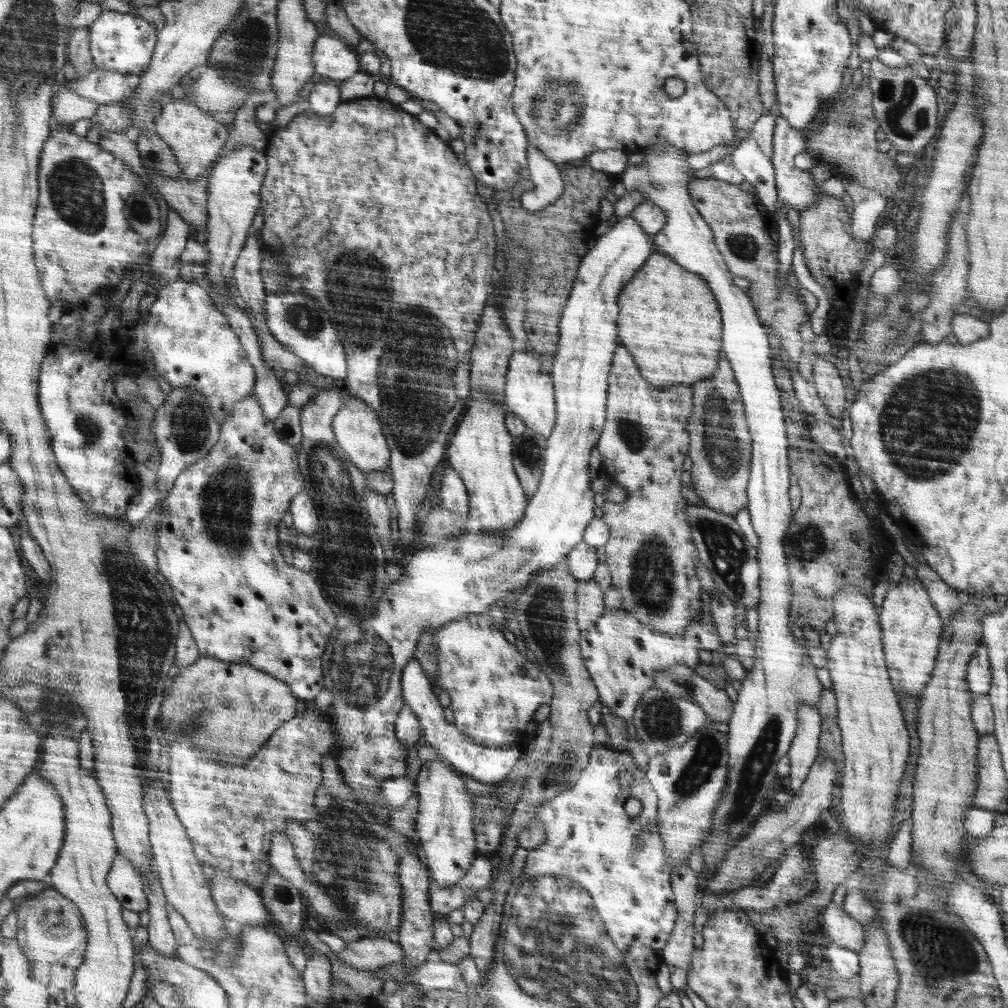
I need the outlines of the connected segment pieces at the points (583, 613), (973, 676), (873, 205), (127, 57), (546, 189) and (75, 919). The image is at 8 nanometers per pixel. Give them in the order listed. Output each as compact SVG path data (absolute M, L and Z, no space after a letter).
M594 580L581 581L577 588L577 624L582 630L594 628L596 620L606 611L605 595Z
M984 643L980 644L973 654L973 658L969 660L966 676L968 677L969 691L972 698L988 694L992 686L992 673L989 648Z
M842 179L842 184L846 190L845 194L848 194L854 203L852 207L854 238L868 243L876 230L880 214L886 210L887 198L853 180Z
M103 10L90 26L90 42L98 69L115 70L124 74L134 73L142 76L148 72L153 62L159 32L150 21L132 13Z
M533 142L528 144L528 172L534 187L530 192L524 193L521 203L526 209L536 212L558 200L559 195L564 192L564 183L556 163L533 146Z
M50 887L33 897L18 902L18 940L32 964L32 975L49 986L52 995L74 989L77 974L89 949L89 932L82 909L71 898Z

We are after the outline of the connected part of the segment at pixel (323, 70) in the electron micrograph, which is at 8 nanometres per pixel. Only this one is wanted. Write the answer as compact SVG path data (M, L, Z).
M332 34L320 35L316 41L312 62L314 72L328 80L343 81L358 73L356 54L344 46L340 38L332 38Z

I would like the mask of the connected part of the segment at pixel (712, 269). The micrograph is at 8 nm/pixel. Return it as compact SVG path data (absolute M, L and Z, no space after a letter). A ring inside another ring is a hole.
M658 143L648 148L649 153L639 154L643 159L638 166L628 166L628 170L618 175L618 181L624 184L627 191L639 190L648 201L664 209L668 215L668 222L662 231L654 235L654 241L657 242L658 253L665 256L674 256L678 264L684 268L690 268L690 272L698 272L700 276L706 276L710 280L710 288L714 288L714 296L718 296L718 304L722 304L722 320L726 320L726 356L730 356L730 364L734 364L734 374L738 376L738 385L740 386L741 399L745 407L746 416L750 416L749 432L752 434L752 474L749 476L748 499L751 524L759 536L759 546L757 547L758 560L760 567L760 604L757 607L758 629L756 636L751 640L755 646L755 661L750 668L744 680L738 683L739 691L737 699L733 703L733 713L730 721L726 724L730 732L730 772L729 787L726 788L725 796L716 808L712 818L712 832L700 846L702 862L706 879L701 880L701 884L708 881L707 878L714 876L730 850L735 848L741 839L749 833L756 818L762 812L766 794L770 790L770 782L776 778L776 762L789 753L790 742L797 735L800 728L800 708L802 703L808 703L816 707L820 703L822 696L822 684L816 678L816 666L811 662L806 653L807 646L803 642L794 641L794 635L790 632L788 622L790 619L790 610L792 608L792 594L790 577L788 574L788 561L782 546L783 536L786 534L794 508L791 505L789 496L791 466L789 464L789 439L788 425L784 415L784 406L781 404L781 391L777 388L776 378L773 374L773 367L770 354L770 343L764 326L757 316L757 308L753 305L750 296L740 287L735 286L733 282L734 275L729 272L725 259L722 257L720 250L716 246L713 238L713 231L710 224L698 212L692 197L689 195L689 181L692 178L690 165L686 161L688 155L686 151L680 150L677 146L668 143Z

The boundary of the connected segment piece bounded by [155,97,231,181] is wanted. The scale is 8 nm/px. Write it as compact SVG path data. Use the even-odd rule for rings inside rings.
M188 97L167 104L157 118L155 129L174 149L184 169L182 178L191 181L200 179L210 167L214 166L228 142L231 130L215 120L209 112L204 112L197 102L191 101Z

